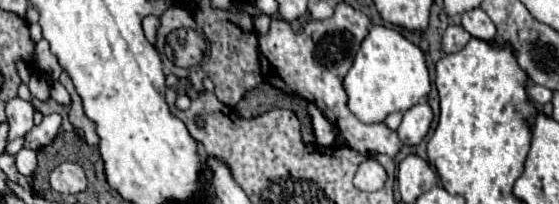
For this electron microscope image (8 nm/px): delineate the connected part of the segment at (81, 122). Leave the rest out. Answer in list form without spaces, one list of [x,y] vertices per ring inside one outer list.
[[[62,71],[62,75],[60,75],[60,83],[68,89],[68,93],[70,93],[70,97],[72,97],[72,107],[70,107],[70,113],[68,113],[70,123],[84,133],[84,139],[88,139],[88,141],[98,141],[98,135],[96,135],[96,131],[94,131],[94,123],[90,123],[90,119],[86,119],[86,113],[84,113],[84,109],[82,109],[82,99],[80,99],[80,95],[76,93],[76,89],[74,89],[74,85],[72,85],[72,81],[70,81],[70,77],[68,77],[66,71]]]

